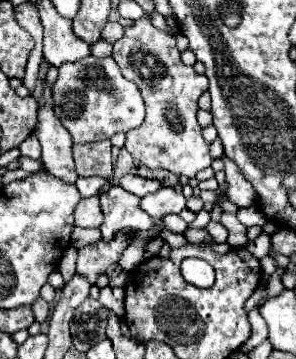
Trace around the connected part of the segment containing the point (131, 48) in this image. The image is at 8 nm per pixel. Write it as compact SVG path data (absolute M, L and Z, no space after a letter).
M142 17L132 27L126 27L124 37L114 43L112 57L120 65L122 75L138 85L146 105L144 123L126 133L128 145L124 147L128 153L150 169L168 169L188 179L196 177L204 167L210 167L212 157L208 153L208 143L202 139L202 127L196 121L196 101L208 89L208 79L182 63L174 37L158 31L150 23L150 17Z

